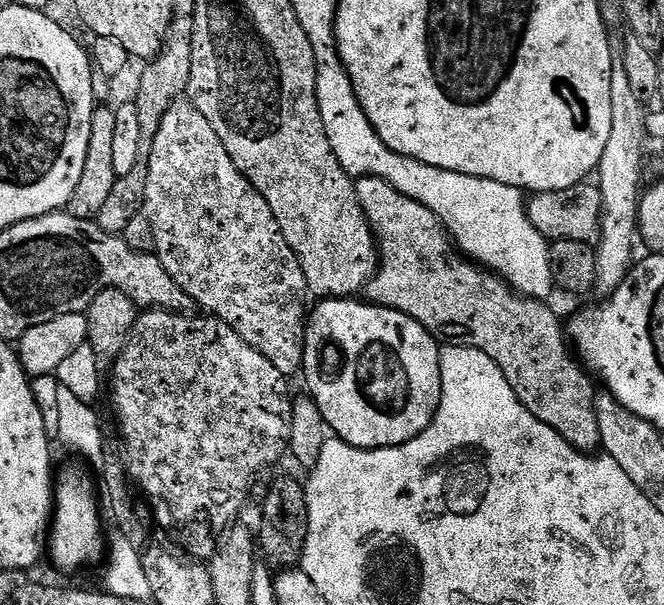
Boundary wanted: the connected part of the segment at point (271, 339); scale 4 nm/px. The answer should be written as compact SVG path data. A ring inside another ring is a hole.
M191 102L172 104L170 110L166 110L166 118L162 118L162 126L158 126L158 134L154 134L154 146L150 150L150 170L146 178L146 194L142 212L147 216L150 226L154 226L155 255L160 257L162 266L166 266L170 278L174 278L174 282L178 282L180 289L192 299L193 305L200 307L201 304L205 308L201 308L205 313L230 325L246 343L254 346L254 350L258 350L262 358L267 358L282 375L289 378L295 377L295 372L297 375L304 366L304 330L306 317L310 312L310 303L308 304L310 293L306 274L302 274L302 266L298 266L298 258L294 250L290 250L290 242L282 238L278 218L274 218L274 210L266 206L266 198L262 198L262 194L258 194L258 190L254 190L252 183L240 173L238 166L234 166L230 154L226 154L226 146L222 146L222 138L214 134L214 126L210 126L210 122L206 122L202 114L198 114L198 110Z

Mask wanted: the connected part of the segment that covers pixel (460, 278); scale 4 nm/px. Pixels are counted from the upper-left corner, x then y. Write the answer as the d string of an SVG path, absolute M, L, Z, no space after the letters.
M361 176L355 186L358 202L378 245L378 267L366 289L367 299L382 308L398 310L414 318L414 322L421 324L438 342L454 348L482 350L482 354L502 370L506 382L510 382L514 394L518 394L518 402L522 402L538 422L546 422L550 430L562 434L562 438L579 452L595 453L600 448L596 413L598 389L592 385L593 377L578 359L566 335L565 325L564 328L560 325L559 318L547 308L549 305L542 300L521 296L496 273L461 255L434 210L426 210L426 206L414 202L414 198L406 198L406 194L394 190L390 182L377 176Z

